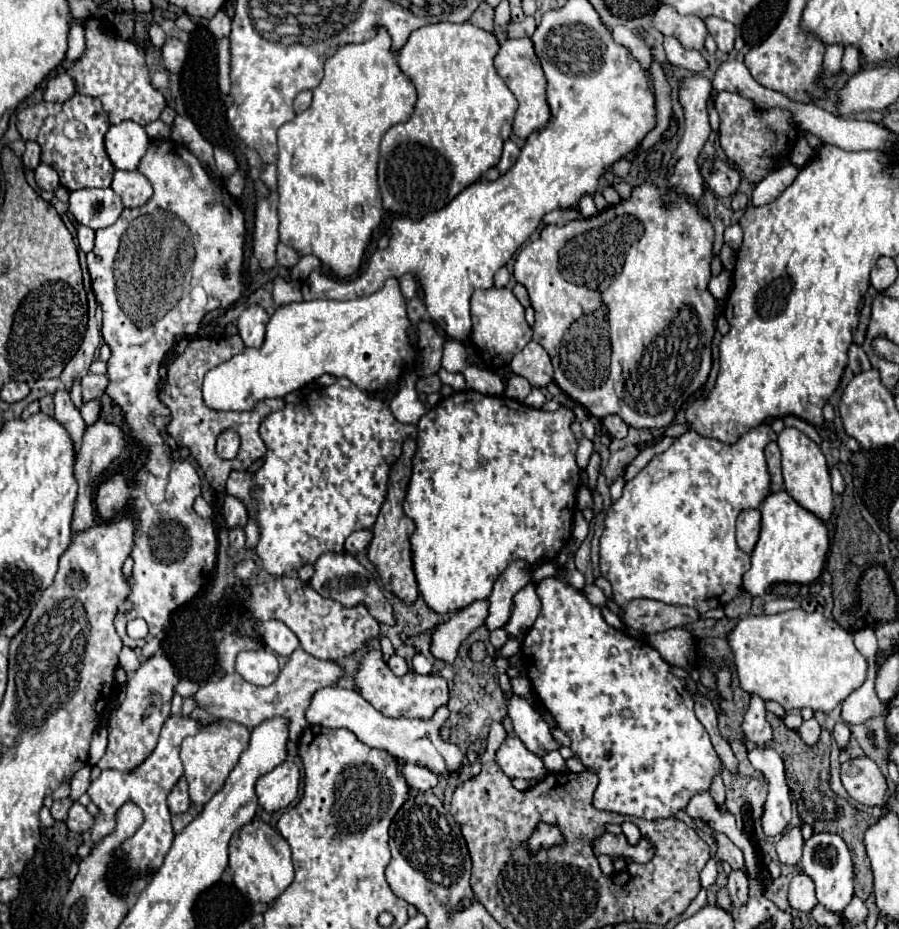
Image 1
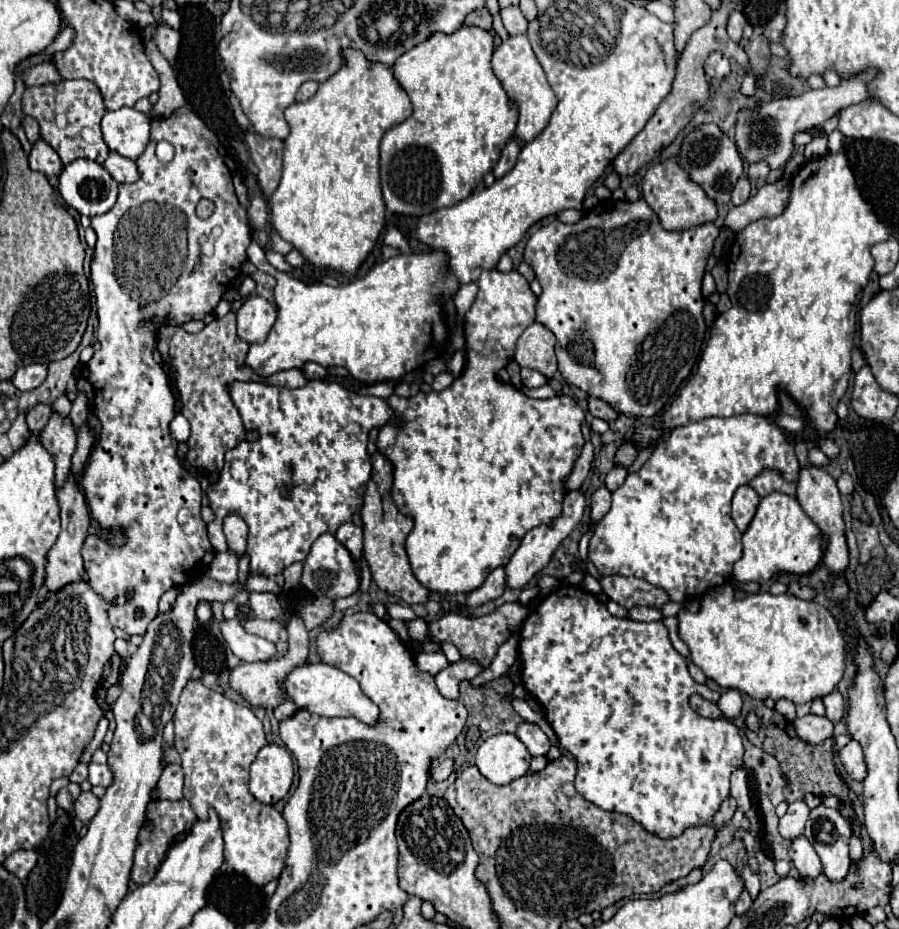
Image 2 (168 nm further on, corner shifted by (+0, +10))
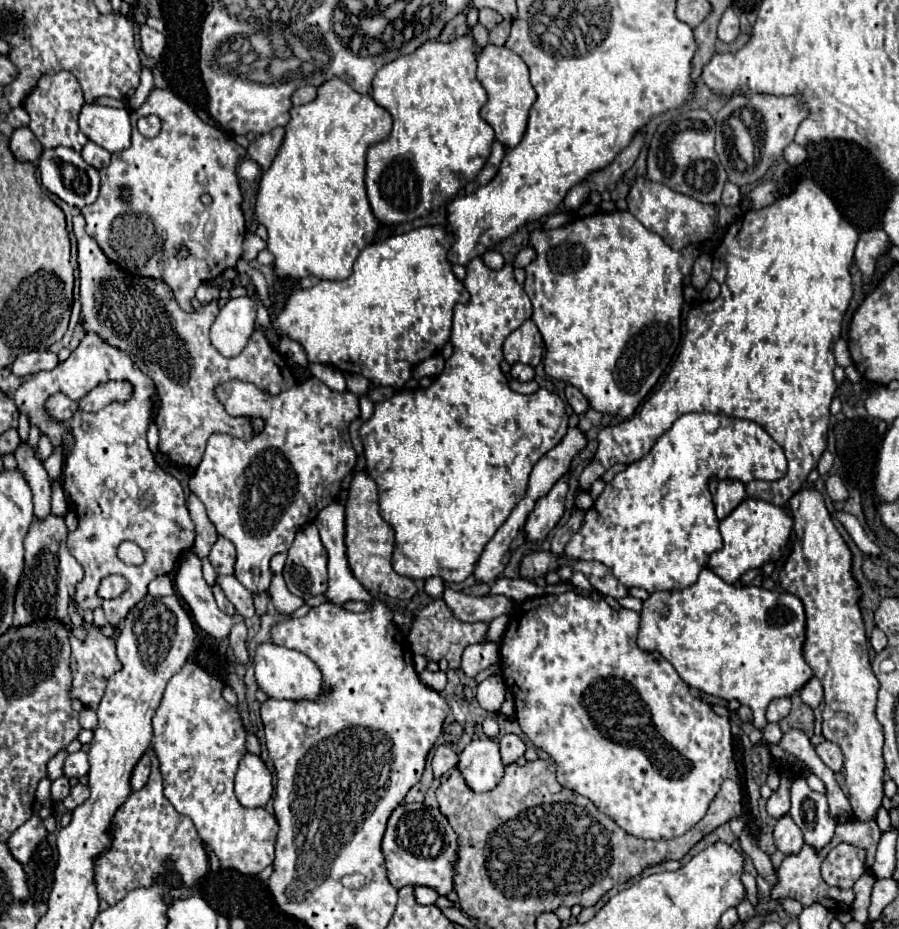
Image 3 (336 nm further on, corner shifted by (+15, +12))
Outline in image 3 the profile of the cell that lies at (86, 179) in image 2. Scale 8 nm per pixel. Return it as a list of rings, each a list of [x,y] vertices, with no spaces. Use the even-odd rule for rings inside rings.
[[[72,148],[44,150],[40,156],[40,178],[42,178],[44,188],[56,194],[60,200],[64,200],[68,206],[84,208],[98,198],[98,188],[100,188],[98,170],[88,166],[78,152],[72,152]]]

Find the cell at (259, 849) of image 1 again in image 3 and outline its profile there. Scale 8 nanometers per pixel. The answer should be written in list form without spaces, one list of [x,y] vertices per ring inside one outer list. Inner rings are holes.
[[[194,662],[184,664],[184,668],[170,678],[162,702],[154,714],[152,746],[160,760],[164,796],[170,800],[170,804],[182,816],[192,818],[198,836],[202,838],[204,846],[218,856],[222,868],[232,868],[246,876],[256,876],[274,862],[274,838],[278,832],[278,824],[276,818],[264,808],[248,810],[234,796],[234,774],[240,758],[246,754],[246,728],[238,708],[230,706],[220,692],[222,682],[218,678],[210,676]]]

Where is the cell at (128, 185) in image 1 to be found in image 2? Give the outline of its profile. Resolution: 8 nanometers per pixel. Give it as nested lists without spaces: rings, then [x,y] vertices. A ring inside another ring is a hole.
[[[109,152],[107,160],[103,162],[103,168],[119,182],[135,182],[139,178],[139,172],[137,172],[137,164],[129,158],[123,158],[121,154],[115,154],[115,152]]]

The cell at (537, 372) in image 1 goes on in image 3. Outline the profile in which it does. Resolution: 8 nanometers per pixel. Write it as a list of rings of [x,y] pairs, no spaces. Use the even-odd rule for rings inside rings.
[[[526,320],[518,330],[514,330],[504,342],[504,360],[508,364],[528,364],[536,368],[542,360],[544,342],[532,320]]]

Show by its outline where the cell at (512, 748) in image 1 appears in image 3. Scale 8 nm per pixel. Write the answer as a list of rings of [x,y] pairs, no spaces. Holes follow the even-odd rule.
[[[476,738],[462,752],[458,768],[466,780],[466,784],[474,792],[492,790],[502,774],[504,764],[500,758],[500,748],[494,738]]]

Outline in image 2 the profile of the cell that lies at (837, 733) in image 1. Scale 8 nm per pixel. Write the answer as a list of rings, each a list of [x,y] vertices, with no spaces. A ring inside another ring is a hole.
[[[833,690],[833,692],[827,694],[827,696],[823,696],[823,704],[825,704],[825,710],[827,710],[827,718],[829,718],[831,722],[837,722],[837,720],[843,718],[845,700],[843,700],[843,696],[841,696],[837,690]]]

